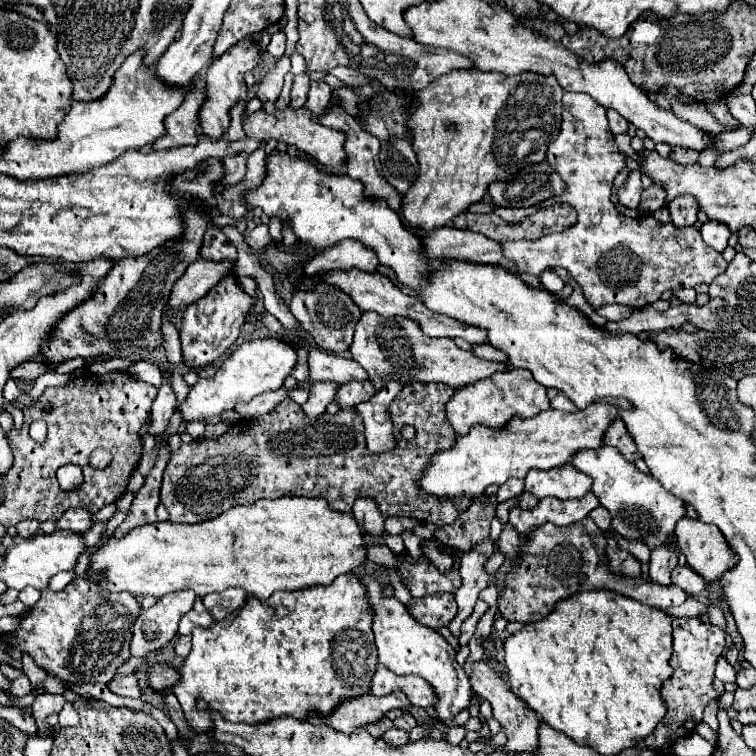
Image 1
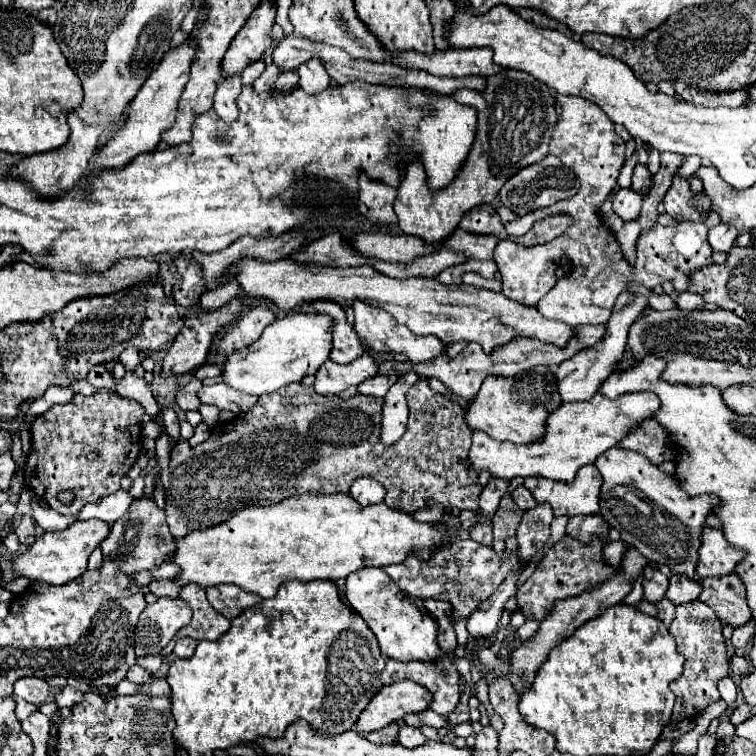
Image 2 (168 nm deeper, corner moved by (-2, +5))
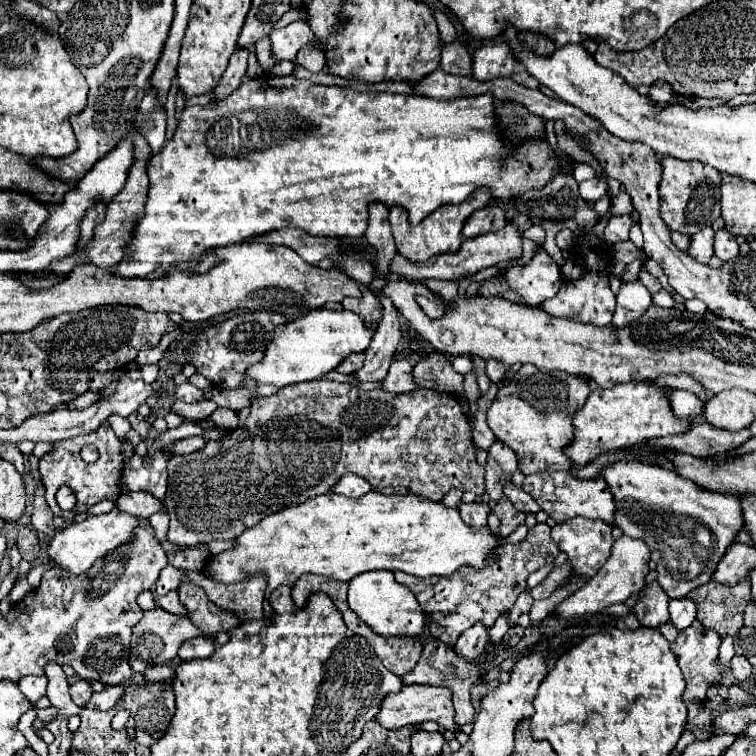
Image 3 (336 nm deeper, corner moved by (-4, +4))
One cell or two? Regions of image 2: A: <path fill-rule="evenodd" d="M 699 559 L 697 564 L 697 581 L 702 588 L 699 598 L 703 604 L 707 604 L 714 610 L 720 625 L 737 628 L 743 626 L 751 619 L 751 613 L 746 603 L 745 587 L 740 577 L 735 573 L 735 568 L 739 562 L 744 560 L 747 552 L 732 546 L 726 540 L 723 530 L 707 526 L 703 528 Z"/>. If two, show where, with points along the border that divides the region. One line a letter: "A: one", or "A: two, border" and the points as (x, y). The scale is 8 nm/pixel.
A: two, border (734, 573), (715, 576), (697, 577)

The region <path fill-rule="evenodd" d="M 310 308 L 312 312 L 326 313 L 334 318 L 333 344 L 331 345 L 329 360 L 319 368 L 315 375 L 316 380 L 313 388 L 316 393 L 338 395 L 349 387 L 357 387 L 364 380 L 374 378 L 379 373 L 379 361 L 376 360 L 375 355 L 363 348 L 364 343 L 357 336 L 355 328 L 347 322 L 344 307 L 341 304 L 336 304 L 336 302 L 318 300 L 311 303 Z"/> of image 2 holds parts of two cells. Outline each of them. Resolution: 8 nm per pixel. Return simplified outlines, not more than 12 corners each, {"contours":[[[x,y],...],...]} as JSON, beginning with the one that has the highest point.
{"contours":[[[318,300],[312,312],[334,318],[329,359],[350,364],[366,349],[341,304]],[[368,350],[350,364],[329,359],[315,375],[317,394],[338,395],[379,373]]]}

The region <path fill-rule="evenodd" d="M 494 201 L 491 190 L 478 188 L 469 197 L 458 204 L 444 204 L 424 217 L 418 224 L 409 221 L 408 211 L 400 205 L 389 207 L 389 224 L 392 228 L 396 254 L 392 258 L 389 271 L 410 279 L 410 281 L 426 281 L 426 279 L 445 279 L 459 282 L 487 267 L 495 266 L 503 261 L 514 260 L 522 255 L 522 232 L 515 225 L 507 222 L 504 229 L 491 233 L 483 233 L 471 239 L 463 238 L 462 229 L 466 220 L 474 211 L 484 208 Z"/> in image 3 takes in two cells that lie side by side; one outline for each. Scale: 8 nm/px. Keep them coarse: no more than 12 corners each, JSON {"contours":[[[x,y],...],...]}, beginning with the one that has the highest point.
{"contours":[[[478,188],[418,224],[389,207],[397,253],[419,263],[458,251],[474,211],[494,201]],[[504,229],[463,238],[454,253],[414,263],[396,252],[389,271],[415,282],[459,282],[520,258],[522,234]]]}

